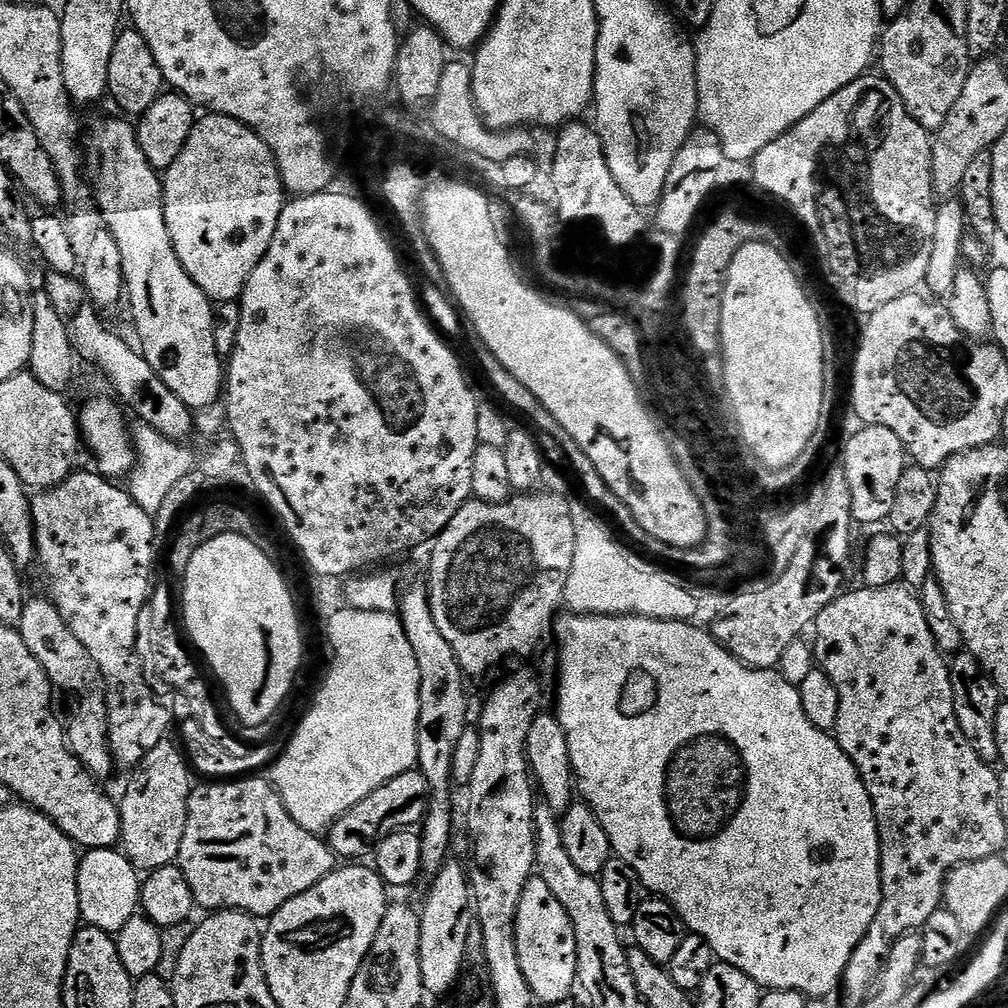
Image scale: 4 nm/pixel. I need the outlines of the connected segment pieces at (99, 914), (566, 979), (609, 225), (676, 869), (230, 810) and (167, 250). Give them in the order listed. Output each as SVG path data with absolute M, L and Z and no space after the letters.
M90 848L87 849L81 855L80 858L80 869L78 870L78 902L80 903L80 919L87 927L97 928L103 932L109 934L115 934L122 930L122 926L126 926L126 922L130 922L130 918L137 915L138 909L140 908L140 886L142 883L141 873L136 869L135 866L130 863L128 857L124 855L123 851L117 850L116 848Z
M538 878L529 880L516 911L516 945L520 969L539 1003L541 1000L544 1004L559 1006L573 995L572 987L575 989L578 984L578 942L574 938L574 926L550 886Z
M580 120L569 121L557 133L554 170L550 177L556 196L554 202L557 209L564 210L566 218L592 216L602 220L610 238L622 244L640 230L648 230L648 220L644 218L645 213L614 182L599 133L591 125L582 123Z
M560 614L554 621L554 637L556 644L561 648L560 652L560 709L558 715L562 726L568 735L570 742L570 762L575 787L582 795L583 803L592 808L594 814L606 832L612 851L626 866L633 868L640 876L645 889L657 897L663 898L671 904L672 909L680 915L685 929L689 933L700 936L712 948L712 955L717 961L734 966L738 970L755 980L761 989L776 991L786 990L797 992L809 998L826 998L835 989L839 989L846 966L849 964L850 955L858 946L858 942L866 934L870 924L874 920L881 906L881 870L880 870L880 835L876 825L876 815L870 794L860 777L860 771L854 766L854 762L840 748L835 735L818 730L806 718L806 710L802 710L802 698L799 687L785 680L779 671L766 668L750 668L740 660L734 658L711 634L711 631L695 628L697 625L682 620L655 620L645 616L586 616L583 614Z
M232 778L227 782L204 782L201 788L200 785L193 787L188 799L186 834L182 834L182 850L178 863L182 874L186 874L186 882L190 882L190 890L201 909L208 908L204 910L209 913L231 910L233 912L247 912L248 915L257 918L271 918L279 908L286 906L286 902L290 902L290 898L298 898L298 894L306 894L306 890L310 890L310 886L318 886L318 882L322 882L322 878L326 878L326 874L336 871L338 857L333 854L327 839L298 826L298 822L294 822L294 818L290 818L279 792L267 779L264 779L265 781L248 779L252 778Z
M100 120L88 136L87 155L93 156L90 185L95 193L97 208L103 213L107 231L122 250L122 266L126 285L127 303L132 303L132 316L136 319L136 332L140 335L138 347L146 362L154 366L154 374L186 402L193 410L207 410L221 399L226 384L226 368L214 342L216 314L213 301L193 282L182 266L172 245L164 217L164 185L156 169L146 162L142 146L138 146L135 127L124 120Z

